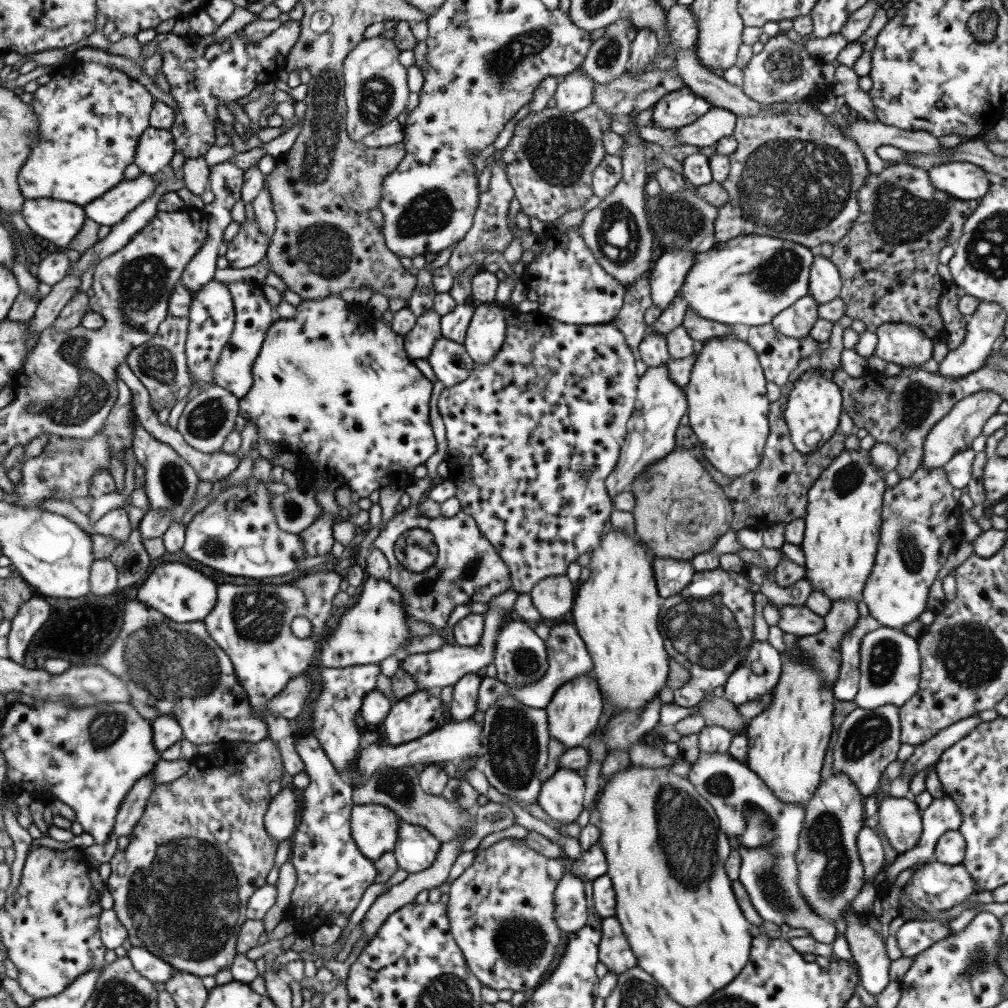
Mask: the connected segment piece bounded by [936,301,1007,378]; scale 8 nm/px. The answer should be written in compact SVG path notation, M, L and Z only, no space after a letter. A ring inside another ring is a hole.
M979 301L975 312L966 319L966 333L963 341L938 363L937 374L941 378L963 378L969 372L975 372L983 367L984 360L995 348L997 337L1003 332L1005 321L1007 321L1007 312L999 304Z

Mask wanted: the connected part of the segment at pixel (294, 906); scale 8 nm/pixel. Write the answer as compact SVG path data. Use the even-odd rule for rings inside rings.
M305 727L294 738L294 745L309 784L298 794L299 816L289 838L289 859L296 881L290 894L289 908L284 910L282 919L295 924L293 932L296 936L312 936L317 925L331 922L333 913L349 916L353 912L365 888L374 883L375 869L372 860L365 858L353 844L349 831L349 810L354 805L351 801L353 789L339 778L311 728Z

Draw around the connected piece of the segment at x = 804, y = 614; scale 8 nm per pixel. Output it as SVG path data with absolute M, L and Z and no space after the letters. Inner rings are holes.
M778 606L777 628L784 633L809 637L823 630L824 618L813 614L806 606Z

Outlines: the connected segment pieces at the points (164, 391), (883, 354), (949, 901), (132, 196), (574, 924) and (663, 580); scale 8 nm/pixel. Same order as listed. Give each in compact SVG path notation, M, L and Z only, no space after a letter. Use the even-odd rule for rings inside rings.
M167 315L159 323L155 334L153 335L153 353L152 356L144 356L137 360L137 368L133 374L141 381L141 384L147 389L151 400L151 408L154 411L163 410L165 406L177 404L183 396L186 396L191 386L188 368L185 358L185 339L187 338L188 317L174 317Z
M883 323L874 333L877 344L872 354L883 362L909 368L921 367L931 358L933 342L917 327L905 323Z
M933 859L929 863L917 867L902 888L913 906L927 912L947 910L955 904L961 904L963 900L967 900L969 896L980 891L979 885L971 879L971 875L965 871L965 867L961 863L948 865Z
M139 174L137 178L123 179L111 190L103 192L99 198L82 206L86 218L101 226L111 226L132 211L137 205L153 195L157 180L149 174Z
M565 872L553 891L553 920L563 934L575 932L585 925L585 904L583 882Z
M649 556L653 567L653 579L658 596L663 600L679 592L689 584L695 574L695 569L689 561L675 560L657 556Z

